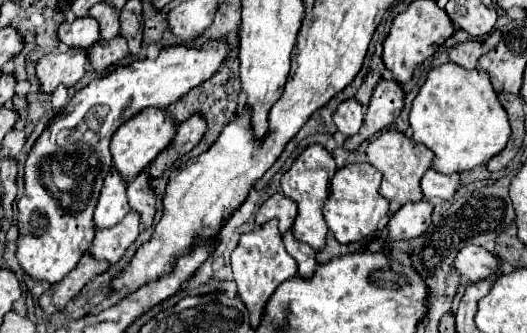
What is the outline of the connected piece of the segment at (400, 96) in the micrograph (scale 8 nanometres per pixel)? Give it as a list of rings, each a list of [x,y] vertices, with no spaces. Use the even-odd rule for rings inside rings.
[[[380,80],[374,88],[374,94],[368,104],[368,112],[364,116],[364,124],[356,136],[348,136],[344,142],[346,150],[356,150],[370,136],[378,134],[382,128],[390,126],[404,106],[404,92],[394,80]]]

